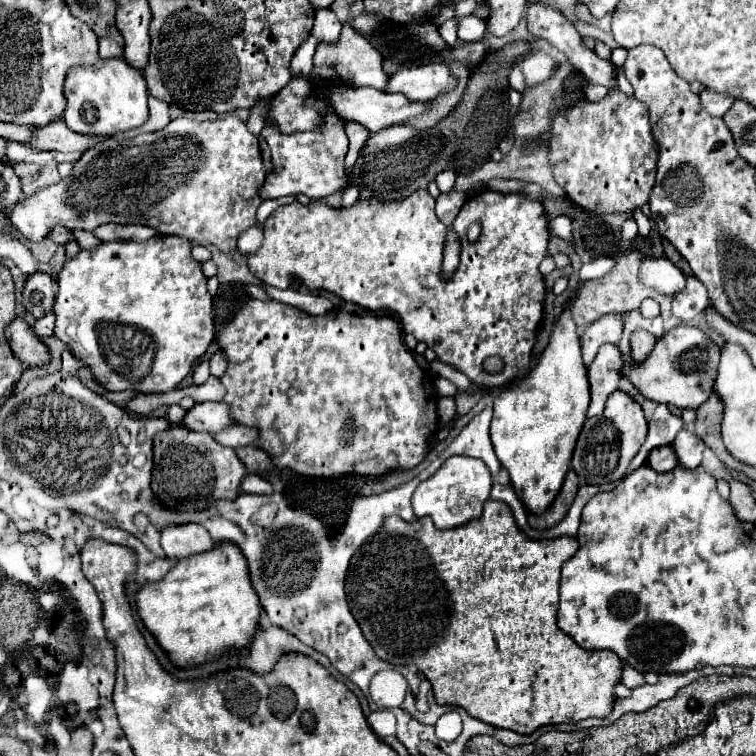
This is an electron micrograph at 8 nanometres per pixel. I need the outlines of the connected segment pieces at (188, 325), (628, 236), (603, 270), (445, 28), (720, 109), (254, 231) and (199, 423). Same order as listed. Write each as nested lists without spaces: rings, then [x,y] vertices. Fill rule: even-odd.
[[[155,235],[147,241],[119,241],[119,243],[101,243],[95,249],[81,249],[75,257],[65,259],[59,275],[57,275],[57,297],[55,297],[55,305],[53,305],[53,313],[57,317],[55,323],[55,335],[67,343],[67,347],[73,351],[73,355],[77,359],[81,359],[85,365],[89,365],[93,369],[93,375],[97,381],[103,383],[103,387],[107,387],[109,391],[123,391],[123,389],[133,389],[133,391],[141,391],[141,393],[167,393],[171,389],[175,389],[181,379],[191,371],[193,363],[207,351],[215,329],[213,329],[213,299],[211,293],[207,291],[207,277],[201,269],[201,263],[193,259],[191,255],[191,243],[183,237],[175,237],[175,235]]]
[[[633,217],[625,219],[623,227],[621,227],[621,235],[623,235],[623,243],[633,243],[637,237],[637,223]]]
[[[599,257],[595,261],[589,261],[581,267],[581,279],[587,281],[587,279],[599,279],[599,277],[605,277],[613,271],[615,267],[615,259],[609,259],[609,257]]]
[[[456,18],[445,21],[438,29],[441,37],[447,44],[454,45],[458,39]]]
[[[703,91],[701,105],[711,117],[723,117],[725,111],[733,105],[733,99],[729,95],[715,95],[713,91]]]
[[[259,225],[243,231],[243,235],[239,235],[239,253],[241,255],[253,255],[257,249],[261,249],[263,245],[263,231]]]
[[[197,403],[193,409],[187,411],[183,425],[187,425],[191,431],[207,431],[217,433],[229,425],[233,425],[231,407],[221,403]]]

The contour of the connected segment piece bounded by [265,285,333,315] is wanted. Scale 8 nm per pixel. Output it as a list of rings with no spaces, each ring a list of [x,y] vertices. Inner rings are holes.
[[[265,285],[265,291],[279,303],[287,303],[291,307],[297,307],[309,315],[327,315],[329,311],[333,311],[333,303],[321,295],[315,293],[297,293],[293,289],[273,289],[269,285]]]

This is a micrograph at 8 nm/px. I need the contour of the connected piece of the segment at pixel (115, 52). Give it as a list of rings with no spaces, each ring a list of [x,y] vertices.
[[[99,39],[99,57],[101,59],[117,59],[123,55],[123,49],[113,39]]]

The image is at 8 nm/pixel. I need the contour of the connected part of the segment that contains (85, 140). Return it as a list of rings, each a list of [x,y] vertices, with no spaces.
[[[57,119],[51,121],[45,127],[37,127],[31,133],[29,139],[29,147],[37,149],[37,151],[61,151],[61,153],[73,153],[73,151],[87,151],[89,147],[93,147],[97,141],[101,141],[99,137],[87,137],[87,135],[79,135],[73,133],[67,125],[65,119]]]

